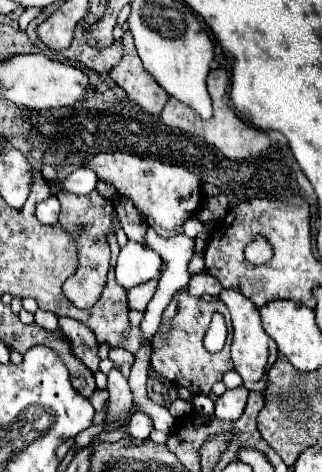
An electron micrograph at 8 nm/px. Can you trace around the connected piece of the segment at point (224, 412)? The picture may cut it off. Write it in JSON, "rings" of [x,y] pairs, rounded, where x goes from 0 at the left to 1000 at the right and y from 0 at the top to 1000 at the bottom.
{"rings":[[[742,818],[724,826],[699,826],[668,852],[668,881],[686,881],[693,890],[736,890],[761,873],[773,826]]]}

